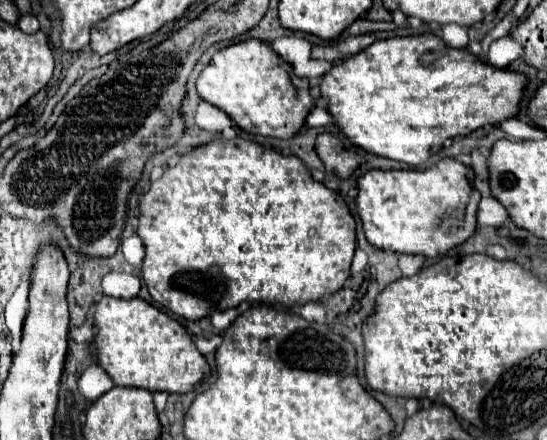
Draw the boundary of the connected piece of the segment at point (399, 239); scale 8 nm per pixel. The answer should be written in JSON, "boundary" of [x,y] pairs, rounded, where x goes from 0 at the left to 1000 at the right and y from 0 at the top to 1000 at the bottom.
{"boundary":[[[812,359],[812,364],[804,364],[797,377],[779,382],[779,386],[676,386],[676,391],[669,391],[669,395],[654,409],[651,468],[654,468],[654,486],[658,486],[658,495],[662,495],[662,514],[665,514],[665,527],[669,527],[673,550],[684,555],[687,564],[698,564],[698,568],[720,568],[720,573],[731,573],[731,577],[771,577],[771,582],[779,582],[779,586],[793,586],[793,582],[815,577],[823,564],[845,555],[852,541],[863,536],[863,523],[859,523],[856,536],[852,536],[852,523],[845,518],[845,509],[848,509],[848,486],[852,486],[852,464],[856,464],[856,450],[859,450],[859,436],[863,436],[863,405],[867,405],[863,382],[848,377],[845,368],[837,368],[837,364],[830,364],[830,359]]]}

